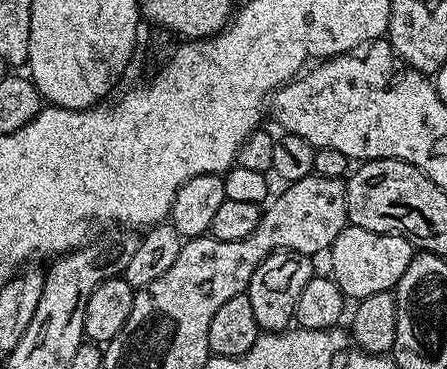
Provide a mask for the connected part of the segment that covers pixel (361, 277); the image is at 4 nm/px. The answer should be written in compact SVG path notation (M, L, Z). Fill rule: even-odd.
M348 224L329 248L329 273L347 299L376 296L376 292L393 291L400 276L404 276L404 271L408 269L408 264L412 264L415 253L414 243L401 232L368 232L368 228Z

